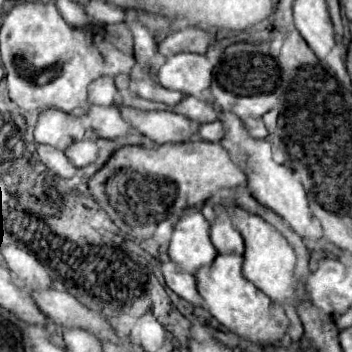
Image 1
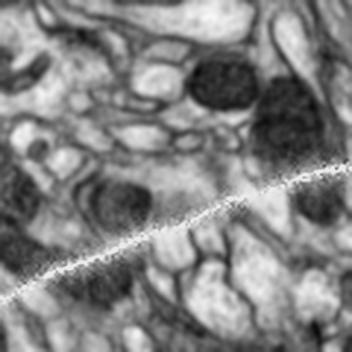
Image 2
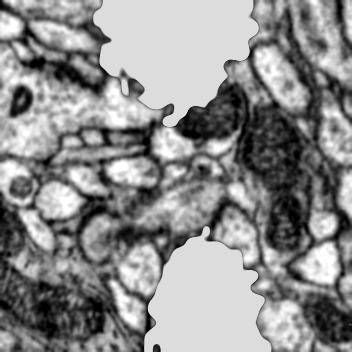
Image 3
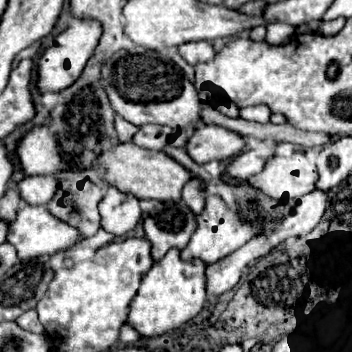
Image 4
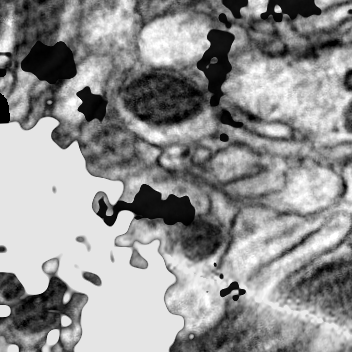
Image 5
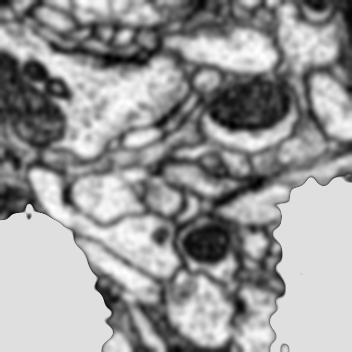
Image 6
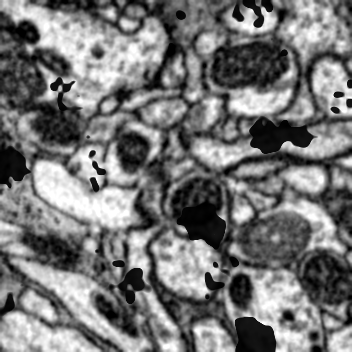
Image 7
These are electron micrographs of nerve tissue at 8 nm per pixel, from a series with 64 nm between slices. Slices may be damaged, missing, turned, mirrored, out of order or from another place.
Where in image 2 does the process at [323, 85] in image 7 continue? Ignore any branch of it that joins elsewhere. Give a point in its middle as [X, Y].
[289, 31]

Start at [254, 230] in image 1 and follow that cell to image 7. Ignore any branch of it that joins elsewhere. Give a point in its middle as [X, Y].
[277, 322]

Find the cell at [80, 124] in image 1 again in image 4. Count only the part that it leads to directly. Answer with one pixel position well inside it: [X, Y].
[337, 158]

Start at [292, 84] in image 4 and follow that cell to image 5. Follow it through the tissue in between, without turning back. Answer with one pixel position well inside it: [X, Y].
[340, 95]

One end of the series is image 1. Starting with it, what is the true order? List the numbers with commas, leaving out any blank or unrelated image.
1, 2, 3, 4, 5, 6, 7

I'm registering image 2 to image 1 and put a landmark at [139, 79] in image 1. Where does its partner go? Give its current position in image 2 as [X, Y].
[114, 87]

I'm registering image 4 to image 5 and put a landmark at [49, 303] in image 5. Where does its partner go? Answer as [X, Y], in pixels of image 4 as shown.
[31, 280]

